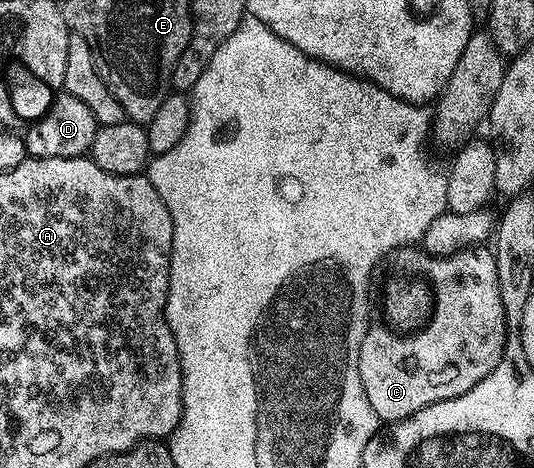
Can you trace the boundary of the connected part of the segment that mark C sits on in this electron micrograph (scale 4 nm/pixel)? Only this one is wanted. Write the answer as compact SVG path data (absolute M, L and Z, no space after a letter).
M465 247L450 257L431 258L429 289L411 289L413 293L429 291L429 301L425 295L425 317L429 315L429 319L405 319L407 311L403 313L403 309L397 309L397 315L391 317L393 321L389 319L389 323L385 323L385 329L369 329L365 333L363 347L359 351L359 379L363 379L367 403L371 403L378 422L396 423L415 415L415 411L423 411L423 407L463 395L495 371L507 344L505 301L501 298L501 289L503 282L497 274L497 258L485 247Z

